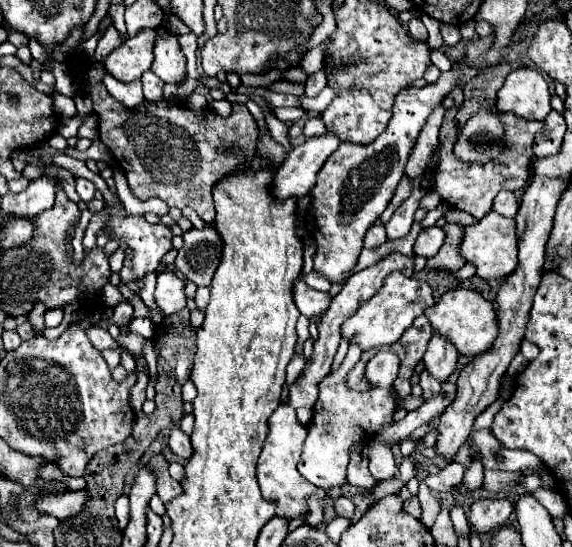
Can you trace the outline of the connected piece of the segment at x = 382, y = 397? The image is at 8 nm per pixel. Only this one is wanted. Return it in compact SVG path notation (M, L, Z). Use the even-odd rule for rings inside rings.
M351 344L341 368L327 374L319 384L319 400L313 408L309 436L297 464L299 472L319 488L341 486L345 482L345 468L349 462L351 444L369 444L373 440L373 432L377 432L381 424L389 424L389 420L393 420L395 404L389 404L391 396L387 390L383 390L383 394L367 394L347 388L347 374L359 362L359 358L361 348L353 348Z

